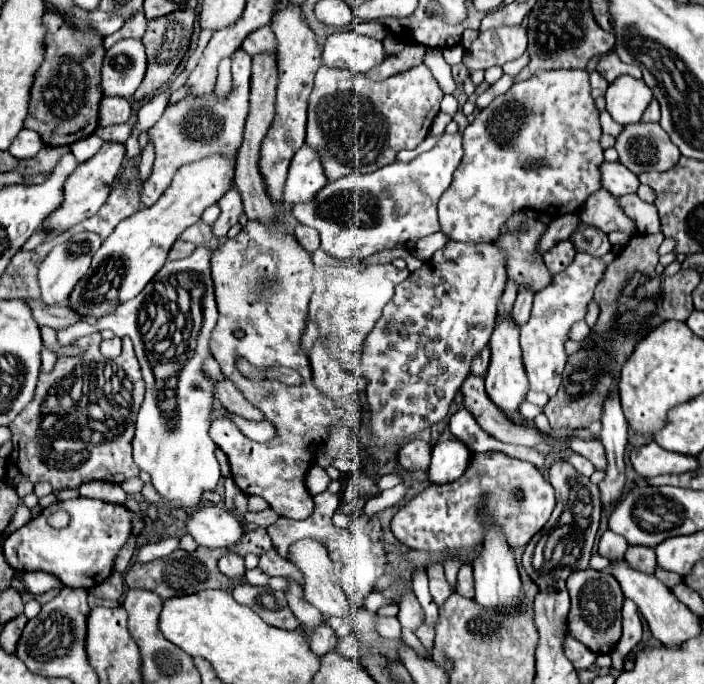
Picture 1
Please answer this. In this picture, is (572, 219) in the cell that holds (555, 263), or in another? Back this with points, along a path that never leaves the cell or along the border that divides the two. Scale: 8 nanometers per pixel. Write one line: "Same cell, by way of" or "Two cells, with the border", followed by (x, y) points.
Two cells, with the border (543, 255), (548, 250), (550, 250), (552, 246), (556, 246), (558, 242), (563, 242), (564, 240), (570, 239)

